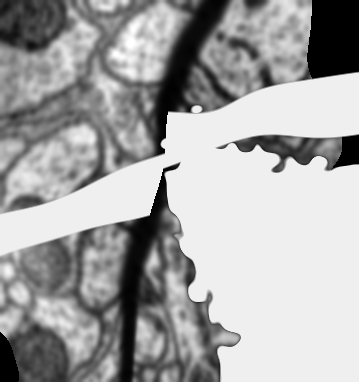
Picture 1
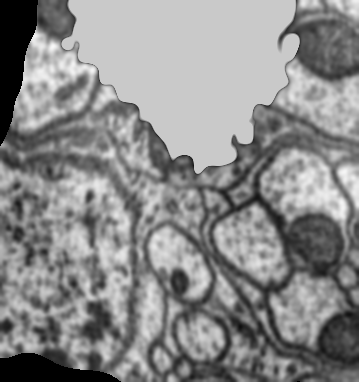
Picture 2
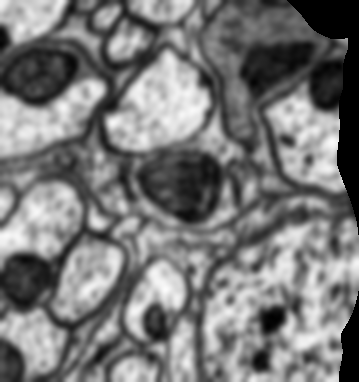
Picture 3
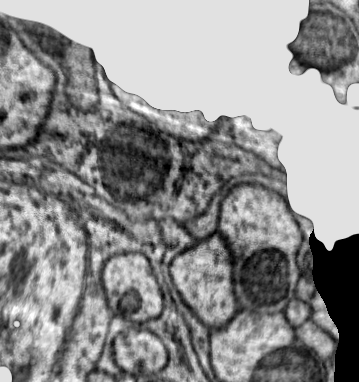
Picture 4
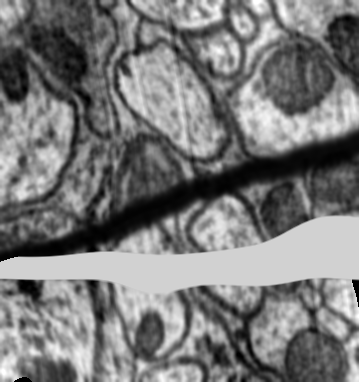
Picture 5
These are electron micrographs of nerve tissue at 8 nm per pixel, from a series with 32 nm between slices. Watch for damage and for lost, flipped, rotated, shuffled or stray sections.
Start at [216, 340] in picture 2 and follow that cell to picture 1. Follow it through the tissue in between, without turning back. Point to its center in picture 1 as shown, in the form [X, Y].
[140, 340]

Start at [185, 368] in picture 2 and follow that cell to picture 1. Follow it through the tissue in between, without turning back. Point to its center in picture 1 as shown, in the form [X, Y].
[150, 375]

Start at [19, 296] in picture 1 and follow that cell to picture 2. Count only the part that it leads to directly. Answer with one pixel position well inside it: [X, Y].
[346, 277]

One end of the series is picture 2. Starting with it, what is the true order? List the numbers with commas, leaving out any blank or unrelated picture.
2, 3, 4, 5, 1

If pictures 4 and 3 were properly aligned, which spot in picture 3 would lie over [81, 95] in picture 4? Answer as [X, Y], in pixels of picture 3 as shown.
[238, 128]

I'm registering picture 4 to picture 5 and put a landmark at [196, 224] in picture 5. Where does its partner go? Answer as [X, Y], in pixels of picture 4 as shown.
[178, 262]

